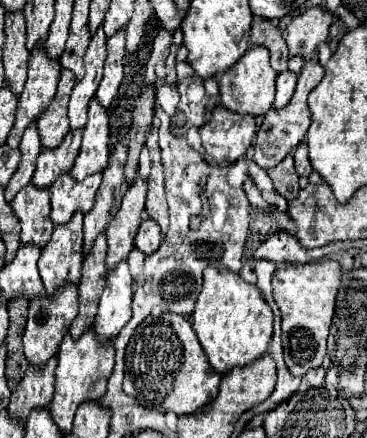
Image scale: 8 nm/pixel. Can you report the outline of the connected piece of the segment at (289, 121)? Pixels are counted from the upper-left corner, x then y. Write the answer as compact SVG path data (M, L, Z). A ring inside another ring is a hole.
M308 59L302 67L302 73L298 77L298 83L296 83L296 91L290 99L290 103L286 105L284 111L276 113L276 111L268 111L264 115L264 123L260 125L260 129L256 131L256 143L252 147L254 155L254 163L258 163L262 169L270 169L274 167L276 163L280 163L286 153L290 153L300 141L304 141L304 135L310 127L310 109L308 109L308 93L320 83L320 79L324 77L324 67L318 63L318 59Z

